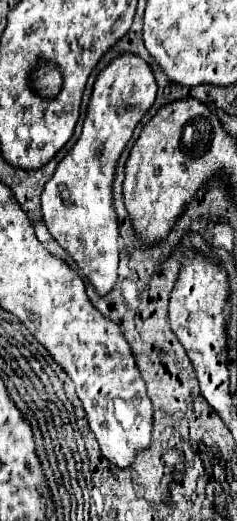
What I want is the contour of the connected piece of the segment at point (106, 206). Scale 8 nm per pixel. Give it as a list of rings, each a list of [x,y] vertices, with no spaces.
[[[134,54],[116,56],[98,74],[98,78],[94,82],[94,90],[92,90],[92,96],[88,102],[80,140],[68,152],[68,156],[58,164],[56,174],[50,178],[50,182],[44,186],[44,192],[42,192],[42,214],[44,214],[48,232],[72,256],[76,266],[84,272],[84,276],[90,280],[90,284],[100,294],[108,294],[118,280],[118,274],[116,274],[116,270],[118,270],[118,218],[116,218],[114,200],[112,200],[112,184],[114,184],[114,176],[116,176],[116,164],[118,164],[118,158],[124,152],[126,144],[130,142],[134,128],[144,118],[144,114],[150,110],[154,100],[156,100],[156,80],[154,80],[150,66]]]

